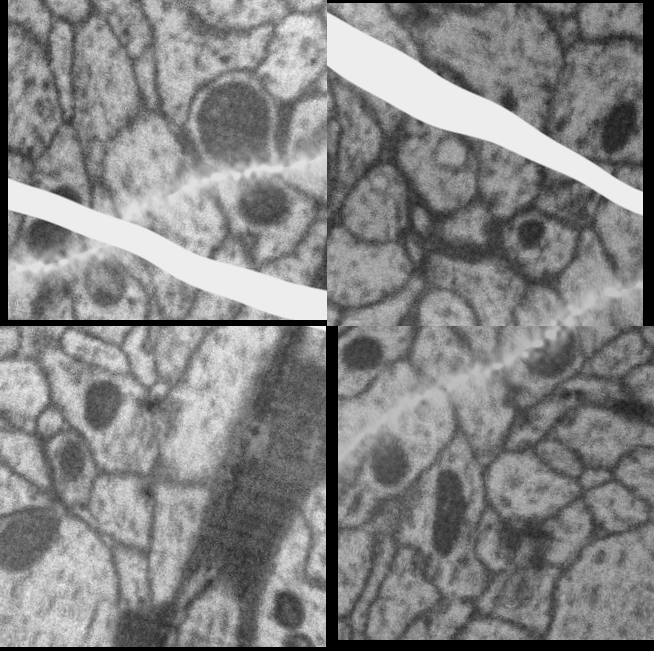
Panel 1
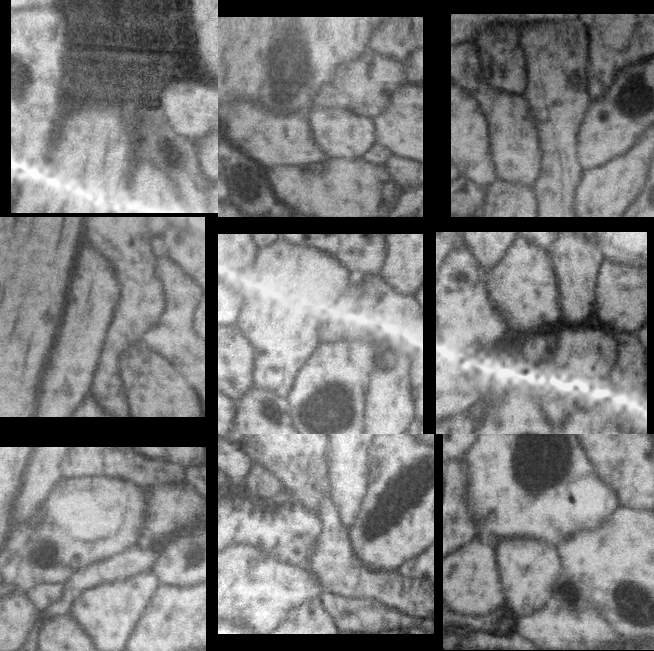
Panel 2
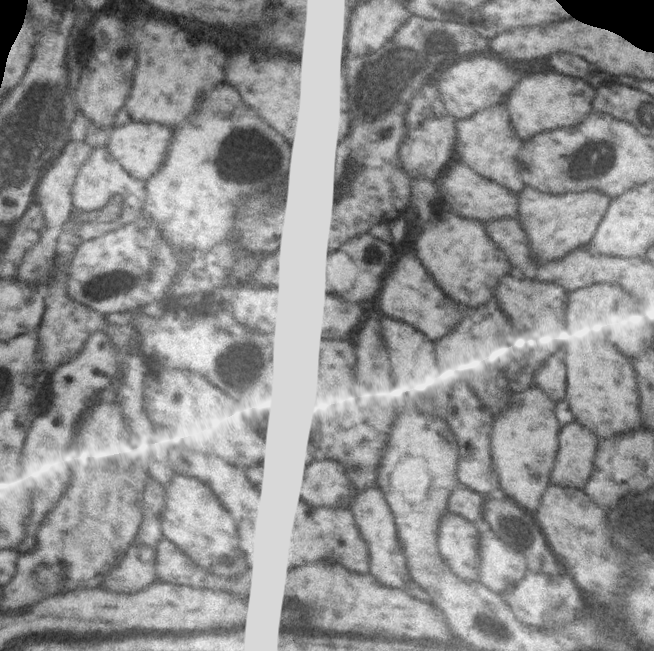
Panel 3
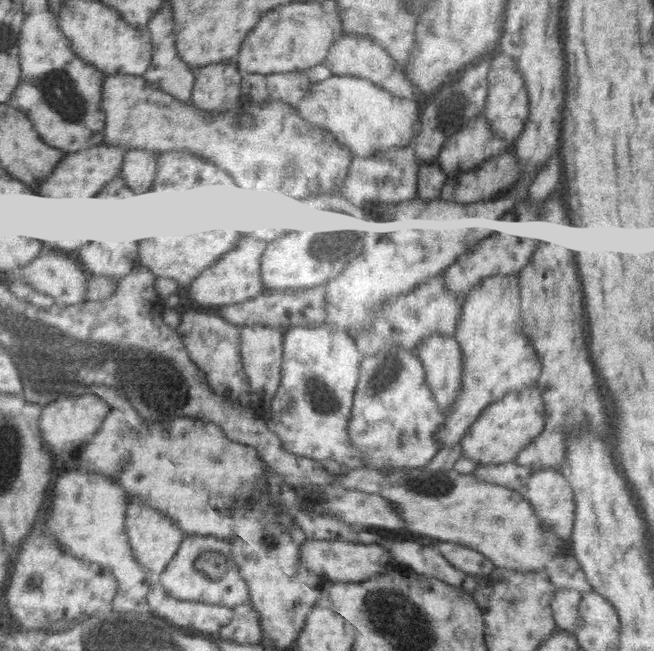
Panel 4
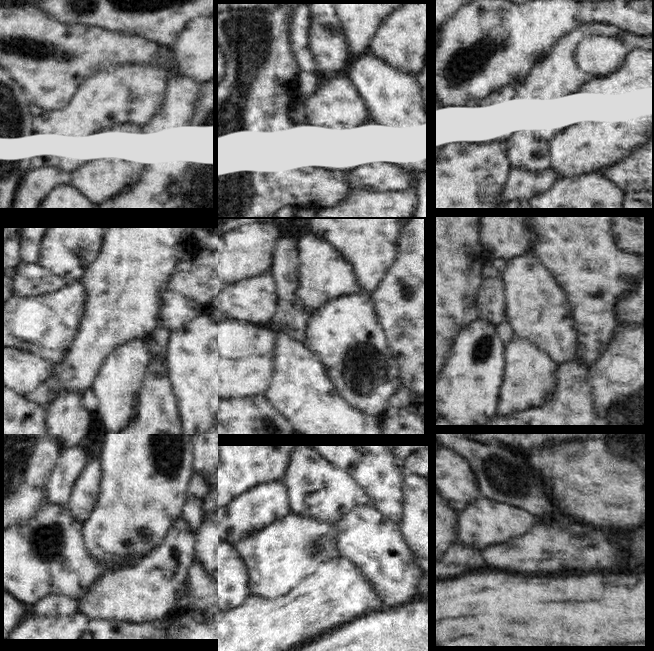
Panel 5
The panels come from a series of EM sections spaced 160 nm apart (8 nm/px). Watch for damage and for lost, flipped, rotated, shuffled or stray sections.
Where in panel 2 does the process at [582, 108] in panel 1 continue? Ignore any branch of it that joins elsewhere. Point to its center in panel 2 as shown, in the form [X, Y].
[409, 501]

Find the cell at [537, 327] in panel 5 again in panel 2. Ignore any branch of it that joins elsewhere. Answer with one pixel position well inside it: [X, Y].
[417, 125]

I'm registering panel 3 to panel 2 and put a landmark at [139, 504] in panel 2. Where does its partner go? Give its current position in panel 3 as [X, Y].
[107, 504]

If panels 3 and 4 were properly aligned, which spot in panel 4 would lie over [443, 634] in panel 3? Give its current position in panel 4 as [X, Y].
[556, 184]

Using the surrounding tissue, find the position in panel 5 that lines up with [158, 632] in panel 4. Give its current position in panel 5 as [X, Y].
[0, 174]

